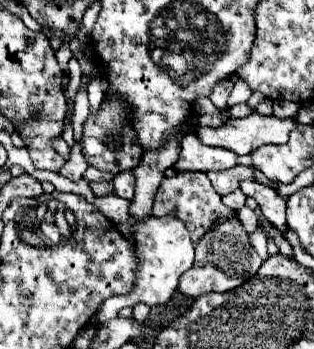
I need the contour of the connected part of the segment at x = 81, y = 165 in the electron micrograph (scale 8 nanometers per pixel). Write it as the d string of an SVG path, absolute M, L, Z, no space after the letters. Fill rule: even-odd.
M76 141L72 145L72 153L70 153L70 159L66 161L66 165L60 169L60 175L62 177L68 177L72 181L80 181L82 179L82 173L88 169L86 161L84 161L84 155L82 155L82 145L80 141Z

